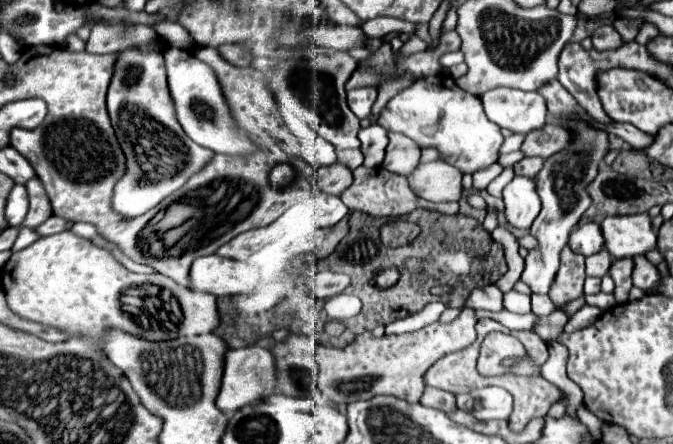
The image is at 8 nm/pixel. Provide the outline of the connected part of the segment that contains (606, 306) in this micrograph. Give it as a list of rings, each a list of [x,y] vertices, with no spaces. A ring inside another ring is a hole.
[[[600,292],[600,294],[596,294],[596,296],[586,296],[586,302],[588,302],[588,304],[594,304],[594,306],[598,306],[598,308],[602,308],[602,310],[610,310],[612,306],[616,306],[614,296],[612,296],[612,294],[604,294],[604,292]]]

